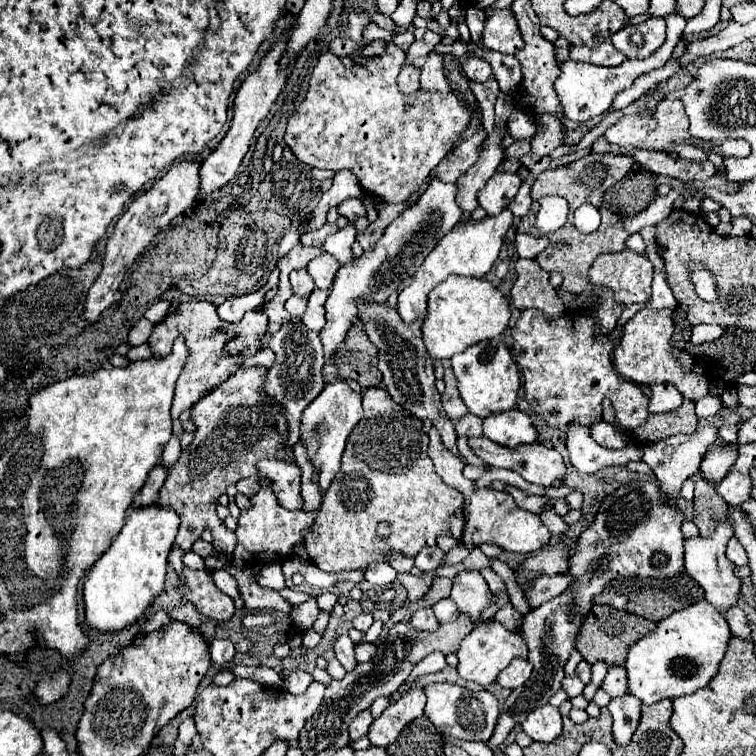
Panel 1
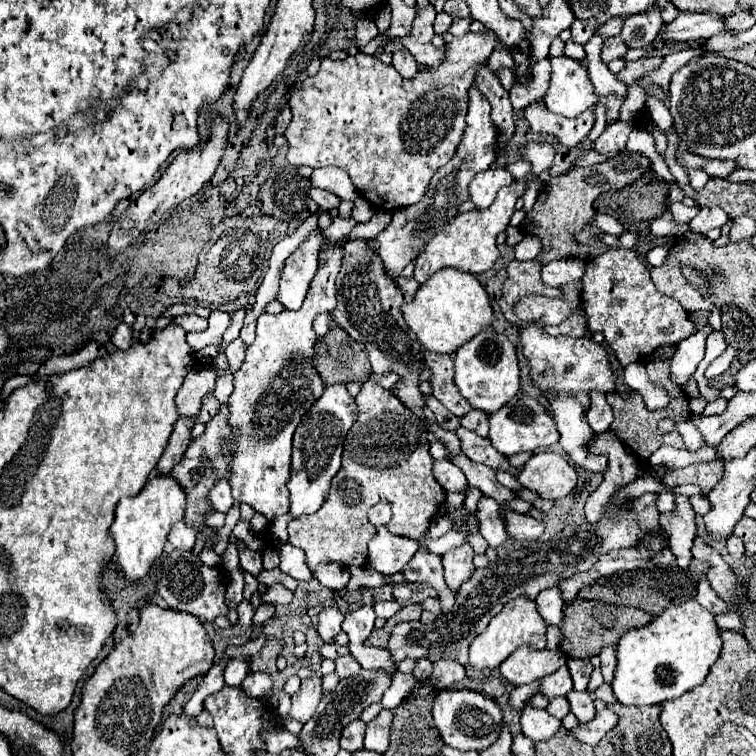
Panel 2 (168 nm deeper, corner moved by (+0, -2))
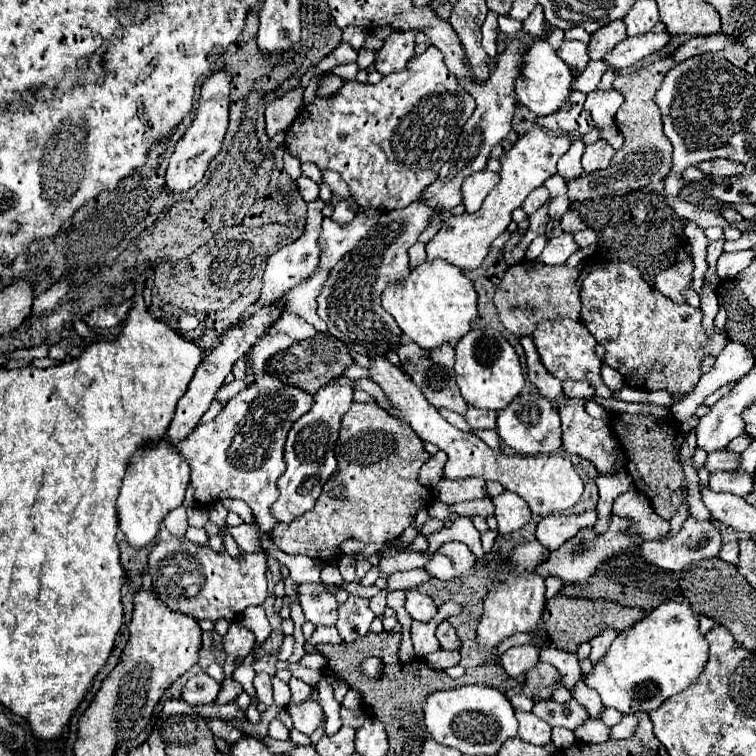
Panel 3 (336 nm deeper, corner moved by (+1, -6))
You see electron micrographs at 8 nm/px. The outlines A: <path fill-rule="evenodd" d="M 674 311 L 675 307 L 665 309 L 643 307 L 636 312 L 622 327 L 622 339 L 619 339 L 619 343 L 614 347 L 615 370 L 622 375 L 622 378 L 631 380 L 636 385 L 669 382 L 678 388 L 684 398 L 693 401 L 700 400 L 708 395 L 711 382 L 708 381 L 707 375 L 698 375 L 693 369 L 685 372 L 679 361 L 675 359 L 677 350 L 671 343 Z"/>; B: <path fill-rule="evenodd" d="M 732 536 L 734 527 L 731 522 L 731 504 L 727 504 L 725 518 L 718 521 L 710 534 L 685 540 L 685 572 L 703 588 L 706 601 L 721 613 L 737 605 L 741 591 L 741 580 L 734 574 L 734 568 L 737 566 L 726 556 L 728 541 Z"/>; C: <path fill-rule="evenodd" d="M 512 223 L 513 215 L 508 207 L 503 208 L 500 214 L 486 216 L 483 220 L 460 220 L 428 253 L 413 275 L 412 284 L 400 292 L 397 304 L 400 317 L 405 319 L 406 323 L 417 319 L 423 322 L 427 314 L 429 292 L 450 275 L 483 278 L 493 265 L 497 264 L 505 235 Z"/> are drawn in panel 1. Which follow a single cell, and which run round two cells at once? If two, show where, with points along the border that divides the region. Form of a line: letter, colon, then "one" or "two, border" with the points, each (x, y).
A: one
B: one
C: one

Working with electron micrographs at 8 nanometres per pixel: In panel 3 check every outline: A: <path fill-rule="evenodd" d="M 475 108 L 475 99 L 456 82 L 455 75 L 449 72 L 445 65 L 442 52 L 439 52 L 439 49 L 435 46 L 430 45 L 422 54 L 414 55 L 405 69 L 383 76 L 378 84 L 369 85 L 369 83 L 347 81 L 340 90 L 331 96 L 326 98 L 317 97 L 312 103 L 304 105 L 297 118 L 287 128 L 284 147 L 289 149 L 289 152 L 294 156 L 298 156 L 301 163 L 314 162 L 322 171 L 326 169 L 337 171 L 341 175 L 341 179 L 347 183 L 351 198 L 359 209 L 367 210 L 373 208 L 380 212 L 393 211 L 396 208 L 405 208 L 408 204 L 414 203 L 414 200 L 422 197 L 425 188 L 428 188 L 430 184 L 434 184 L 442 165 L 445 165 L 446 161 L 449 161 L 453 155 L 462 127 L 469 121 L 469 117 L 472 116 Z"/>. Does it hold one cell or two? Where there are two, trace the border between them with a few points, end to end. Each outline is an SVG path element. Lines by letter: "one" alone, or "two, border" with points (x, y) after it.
A: one

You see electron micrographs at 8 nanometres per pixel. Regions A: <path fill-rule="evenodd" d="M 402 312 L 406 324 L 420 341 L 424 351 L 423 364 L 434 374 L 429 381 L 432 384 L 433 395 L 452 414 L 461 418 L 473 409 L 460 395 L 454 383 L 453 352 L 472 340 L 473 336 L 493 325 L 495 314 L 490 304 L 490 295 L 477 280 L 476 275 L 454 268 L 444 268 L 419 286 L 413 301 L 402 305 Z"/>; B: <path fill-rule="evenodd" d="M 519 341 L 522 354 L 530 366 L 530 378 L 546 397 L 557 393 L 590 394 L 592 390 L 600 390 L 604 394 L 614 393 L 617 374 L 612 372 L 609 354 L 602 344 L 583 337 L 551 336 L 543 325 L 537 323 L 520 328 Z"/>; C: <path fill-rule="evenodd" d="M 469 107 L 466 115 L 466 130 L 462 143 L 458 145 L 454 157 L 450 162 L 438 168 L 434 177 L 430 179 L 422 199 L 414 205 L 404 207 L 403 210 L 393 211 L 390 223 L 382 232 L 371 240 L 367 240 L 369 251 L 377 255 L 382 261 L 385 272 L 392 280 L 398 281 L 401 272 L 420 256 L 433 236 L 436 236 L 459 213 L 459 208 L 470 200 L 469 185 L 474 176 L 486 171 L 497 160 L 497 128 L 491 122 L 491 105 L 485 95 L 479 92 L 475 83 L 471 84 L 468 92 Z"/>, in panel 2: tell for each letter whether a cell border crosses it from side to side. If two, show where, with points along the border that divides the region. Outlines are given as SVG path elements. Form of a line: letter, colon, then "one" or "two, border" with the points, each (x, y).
A: two, border (424, 352), (429, 350), (440, 354), (450, 353), (452, 355)
B: one
C: one

